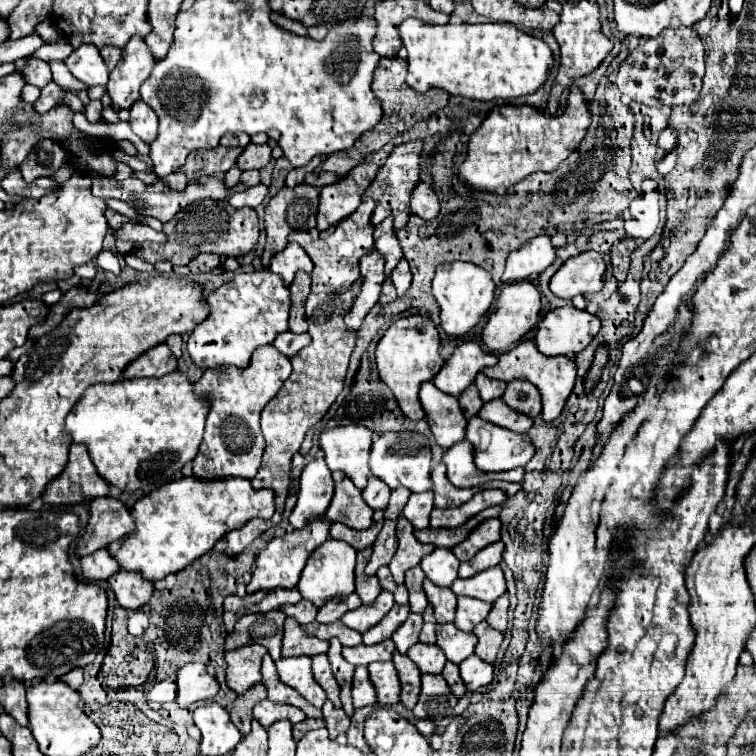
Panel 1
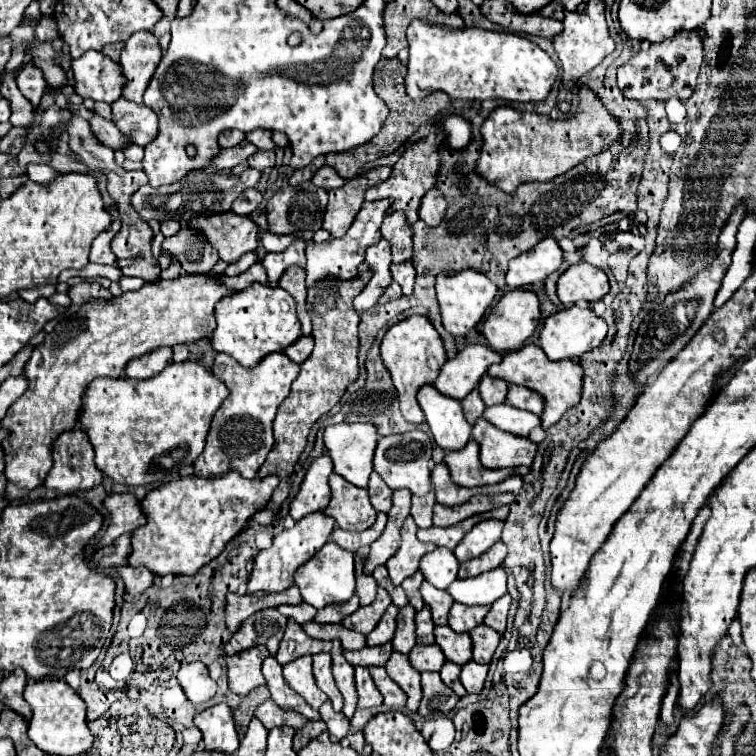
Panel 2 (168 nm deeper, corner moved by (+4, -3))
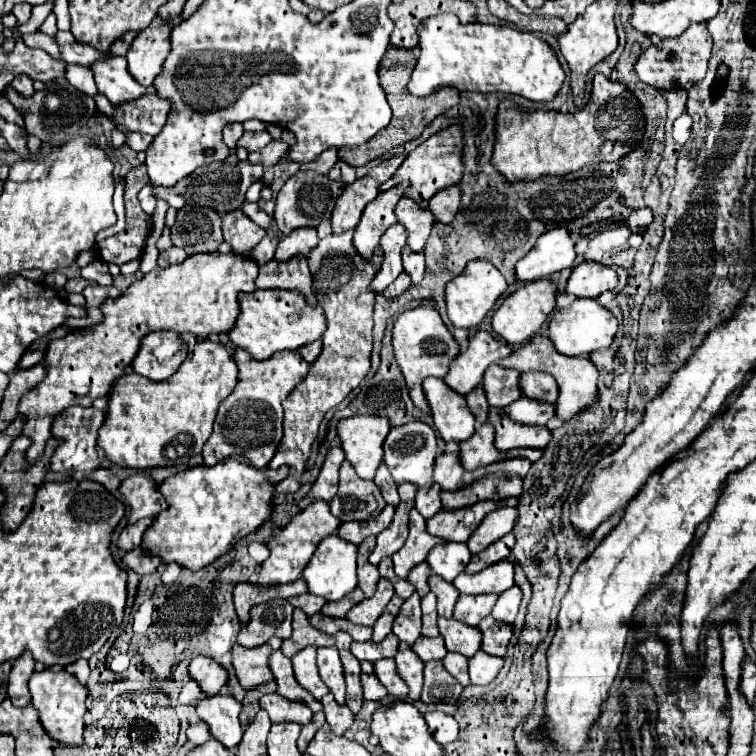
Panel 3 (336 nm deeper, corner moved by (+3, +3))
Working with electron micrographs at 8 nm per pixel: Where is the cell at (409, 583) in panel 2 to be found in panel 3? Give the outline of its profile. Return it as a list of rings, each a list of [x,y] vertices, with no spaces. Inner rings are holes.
[[[420,563],[420,565],[416,565],[410,573],[408,573],[408,581],[416,587],[416,591],[420,593],[420,597],[424,597],[428,591],[430,591],[430,587],[428,587],[428,577],[430,577],[430,567],[428,567],[428,563]]]

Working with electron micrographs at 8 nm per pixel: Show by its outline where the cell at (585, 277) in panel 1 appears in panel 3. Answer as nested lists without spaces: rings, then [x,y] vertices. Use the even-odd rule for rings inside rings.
[[[582,261],[572,269],[572,275],[568,279],[566,293],[574,297],[590,297],[596,299],[600,293],[614,289],[618,285],[618,275],[614,269],[594,263],[594,261]]]

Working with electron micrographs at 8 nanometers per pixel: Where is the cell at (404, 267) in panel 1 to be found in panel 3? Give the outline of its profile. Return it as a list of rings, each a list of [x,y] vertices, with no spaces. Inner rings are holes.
[[[406,251],[404,253],[404,271],[412,277],[412,283],[420,283],[424,277],[424,253]]]

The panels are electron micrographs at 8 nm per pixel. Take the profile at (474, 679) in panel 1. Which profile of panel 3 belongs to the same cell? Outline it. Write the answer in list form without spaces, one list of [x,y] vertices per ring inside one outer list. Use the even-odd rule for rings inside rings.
[[[478,651],[474,657],[470,657],[470,679],[474,685],[488,685],[496,679],[502,667],[504,667],[502,657],[494,657],[494,655],[486,655],[484,651]]]

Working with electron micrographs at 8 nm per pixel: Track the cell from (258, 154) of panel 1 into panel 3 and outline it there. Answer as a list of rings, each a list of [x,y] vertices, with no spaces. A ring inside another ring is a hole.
[[[282,139],[280,141],[272,141],[264,149],[256,151],[256,153],[250,153],[248,161],[250,163],[260,163],[264,167],[270,167],[270,165],[276,165],[288,153],[288,149],[290,149],[288,143],[284,143]]]

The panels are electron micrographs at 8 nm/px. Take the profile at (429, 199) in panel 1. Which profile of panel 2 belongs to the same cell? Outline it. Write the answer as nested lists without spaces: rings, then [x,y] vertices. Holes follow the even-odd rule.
[[[429,189],[421,199],[419,219],[423,219],[431,227],[439,225],[439,221],[445,217],[445,209],[447,209],[447,201],[439,193],[439,189]]]

